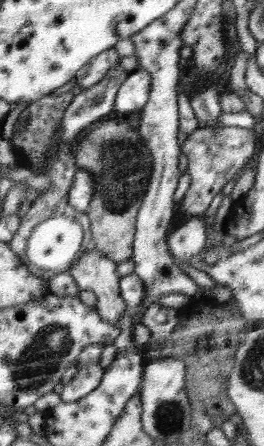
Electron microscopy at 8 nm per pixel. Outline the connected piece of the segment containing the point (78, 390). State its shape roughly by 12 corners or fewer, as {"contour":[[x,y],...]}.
{"contour":[[101,364],[79,368],[64,384],[61,401],[74,402],[99,386]]}

